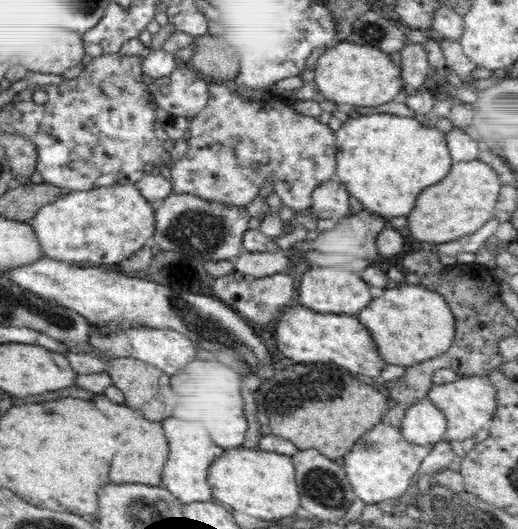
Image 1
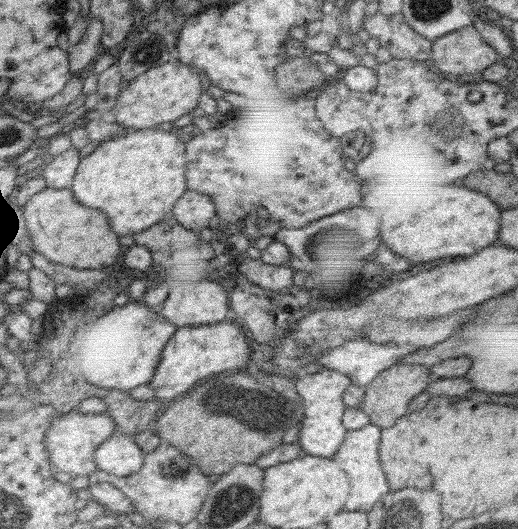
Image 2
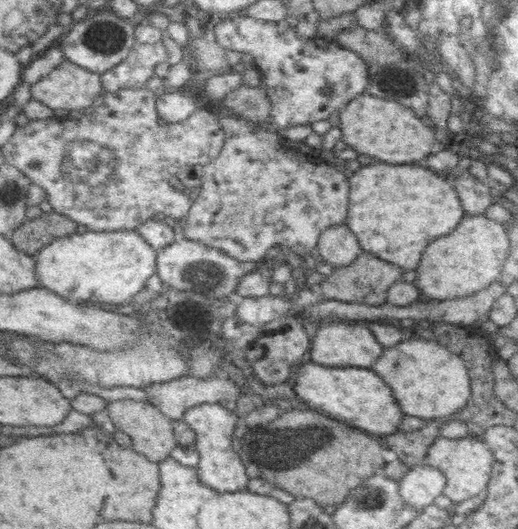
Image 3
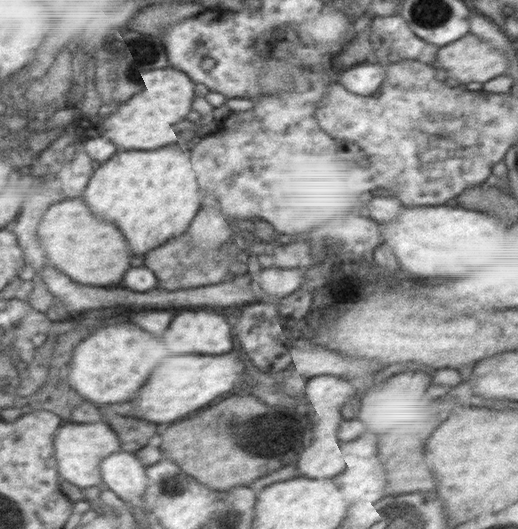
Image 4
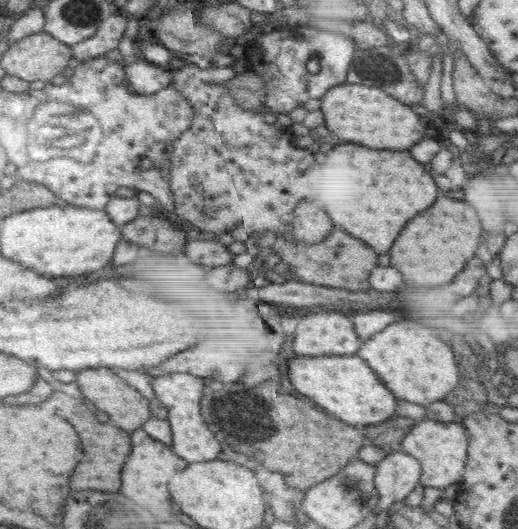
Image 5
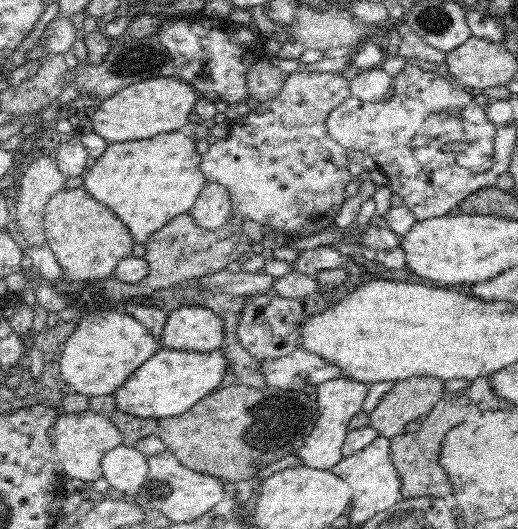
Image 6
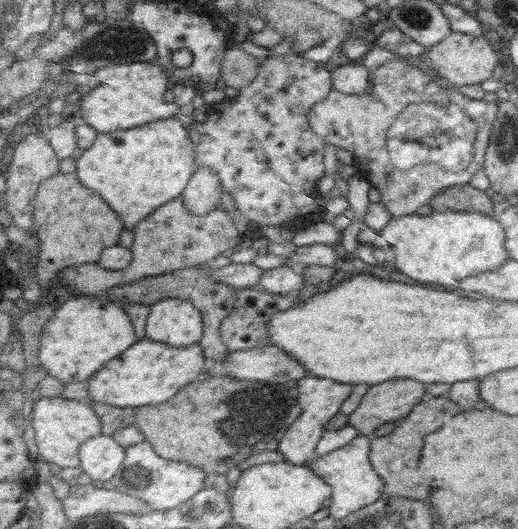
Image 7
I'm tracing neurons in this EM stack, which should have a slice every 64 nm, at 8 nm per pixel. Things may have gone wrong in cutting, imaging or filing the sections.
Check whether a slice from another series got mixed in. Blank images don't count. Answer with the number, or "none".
none

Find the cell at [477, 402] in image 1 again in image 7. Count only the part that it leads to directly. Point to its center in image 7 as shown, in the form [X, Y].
[61, 426]

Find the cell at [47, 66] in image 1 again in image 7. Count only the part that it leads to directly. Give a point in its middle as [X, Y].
[463, 60]

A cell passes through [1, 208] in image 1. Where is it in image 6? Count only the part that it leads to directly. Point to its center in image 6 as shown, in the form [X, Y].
[491, 201]

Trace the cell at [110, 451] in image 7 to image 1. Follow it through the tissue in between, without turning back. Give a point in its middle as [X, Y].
[421, 424]

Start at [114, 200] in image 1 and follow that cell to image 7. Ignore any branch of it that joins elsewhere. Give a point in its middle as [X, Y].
[447, 246]

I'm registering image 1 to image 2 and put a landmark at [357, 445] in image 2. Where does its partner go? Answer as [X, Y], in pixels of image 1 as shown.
[186, 436]

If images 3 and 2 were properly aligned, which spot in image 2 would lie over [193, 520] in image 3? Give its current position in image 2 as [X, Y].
[357, 483]

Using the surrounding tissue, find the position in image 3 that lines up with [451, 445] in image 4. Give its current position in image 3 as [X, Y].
[81, 471]

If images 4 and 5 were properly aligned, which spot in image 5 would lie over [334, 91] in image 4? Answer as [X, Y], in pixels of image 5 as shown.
[176, 91]

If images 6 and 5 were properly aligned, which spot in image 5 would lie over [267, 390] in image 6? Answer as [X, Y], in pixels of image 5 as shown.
[248, 382]

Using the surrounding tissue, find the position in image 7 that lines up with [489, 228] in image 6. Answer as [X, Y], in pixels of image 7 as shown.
[460, 226]

